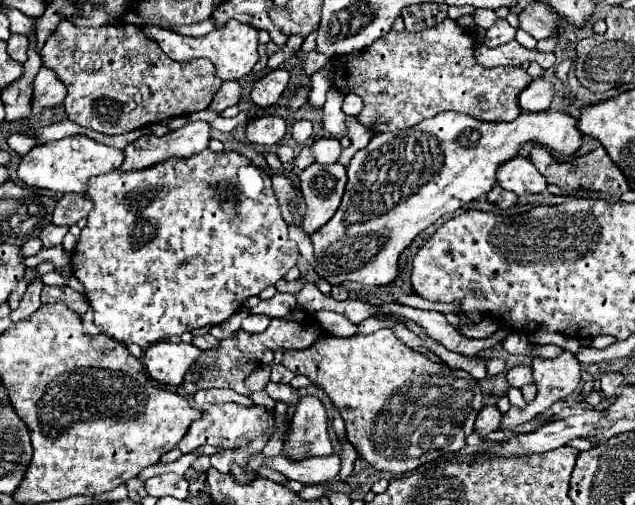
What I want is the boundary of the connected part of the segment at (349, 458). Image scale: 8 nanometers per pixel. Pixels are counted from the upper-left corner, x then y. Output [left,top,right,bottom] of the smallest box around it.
[338,442,358,480]

